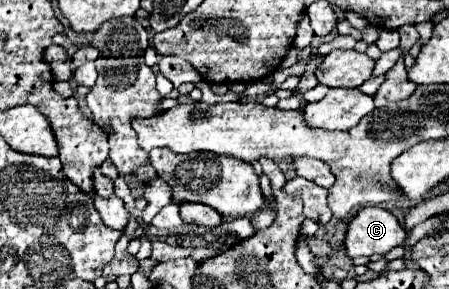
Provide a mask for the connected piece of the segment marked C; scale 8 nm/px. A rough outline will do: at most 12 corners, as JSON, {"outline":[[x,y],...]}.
{"outline":[[368,206],[346,234],[350,258],[386,254],[406,230],[392,212]]}

